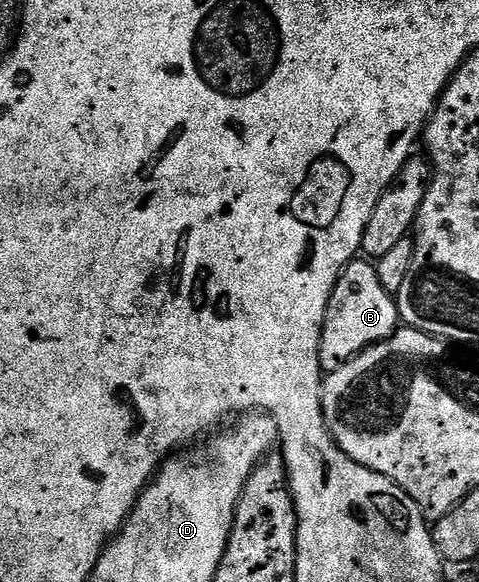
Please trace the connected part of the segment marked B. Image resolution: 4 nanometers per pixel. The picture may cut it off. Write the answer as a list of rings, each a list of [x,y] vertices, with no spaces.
[[[368,260],[360,261],[352,261],[341,272],[338,284],[334,284],[334,292],[326,308],[326,320],[322,328],[321,371],[337,370],[363,350],[369,350],[374,343],[391,338],[401,325],[396,299],[386,292],[386,288],[382,288],[382,280],[378,280],[375,265]]]

